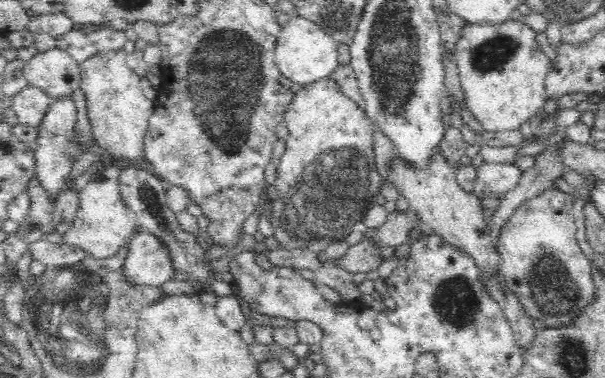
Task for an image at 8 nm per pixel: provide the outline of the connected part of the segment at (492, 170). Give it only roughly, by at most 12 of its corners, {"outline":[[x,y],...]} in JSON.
{"outline":[[483,162],[473,194],[502,197],[524,171],[515,163]]}

